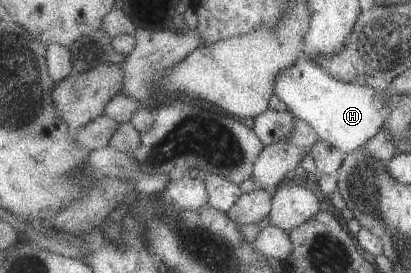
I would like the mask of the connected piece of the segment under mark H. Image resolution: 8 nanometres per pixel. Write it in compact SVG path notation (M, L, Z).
M305 54L301 55L301 58L297 60L297 64L289 66L289 68L286 68L277 76L277 80L275 80L275 94L283 100L287 110L294 113L296 118L305 120L319 134L321 143L329 142L331 146L343 150L345 155L360 148L383 129L385 122L391 116L391 110L393 110L394 94L391 91L378 93L371 86L339 81L332 77L323 67L317 66L315 62L311 62Z

